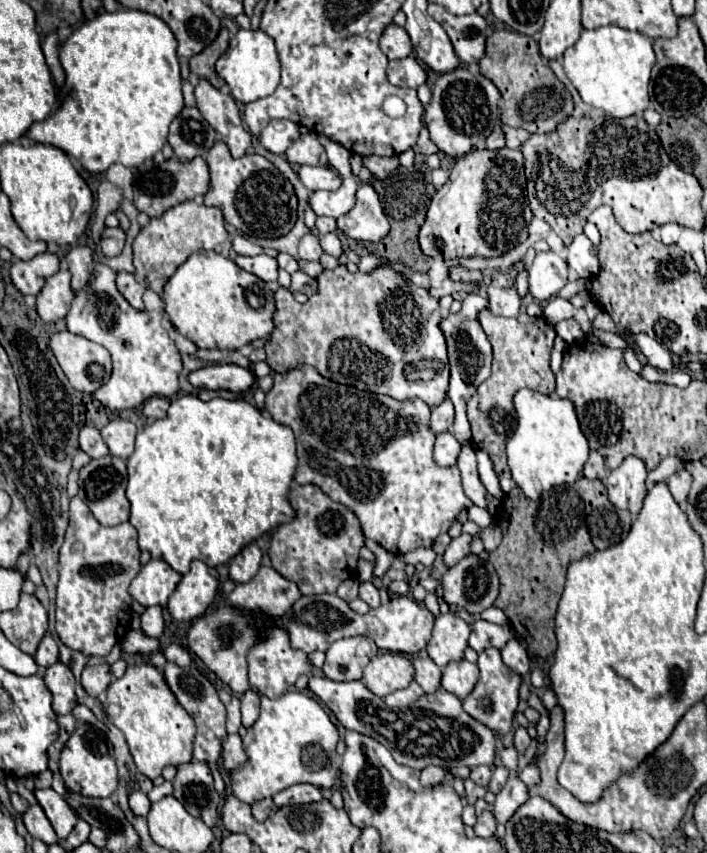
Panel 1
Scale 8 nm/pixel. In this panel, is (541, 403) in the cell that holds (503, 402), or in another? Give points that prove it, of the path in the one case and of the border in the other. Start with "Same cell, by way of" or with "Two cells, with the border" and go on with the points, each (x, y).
Two cells, with the border (508, 470), (506, 445), (509, 438), (515, 433), (518, 424), (514, 407), (514, 395), (521, 388), (538, 390), (543, 394), (554, 393)

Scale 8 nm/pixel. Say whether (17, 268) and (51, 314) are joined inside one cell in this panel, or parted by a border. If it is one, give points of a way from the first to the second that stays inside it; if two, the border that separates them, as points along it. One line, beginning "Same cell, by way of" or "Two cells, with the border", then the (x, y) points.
Two cells, with the border (36, 296), (41, 291), (41, 288), (44, 286), (45, 280), (49, 278), (49, 276), (53, 276), (53, 274), (56, 274), (62, 267)

